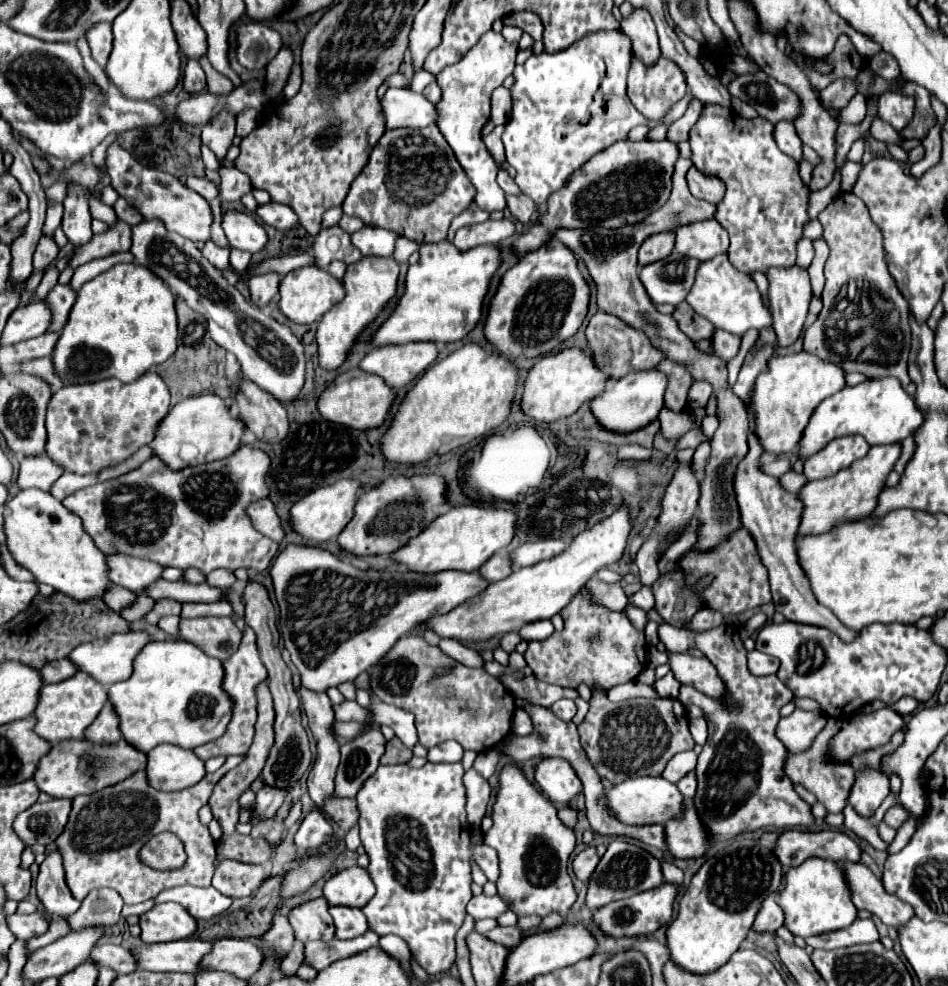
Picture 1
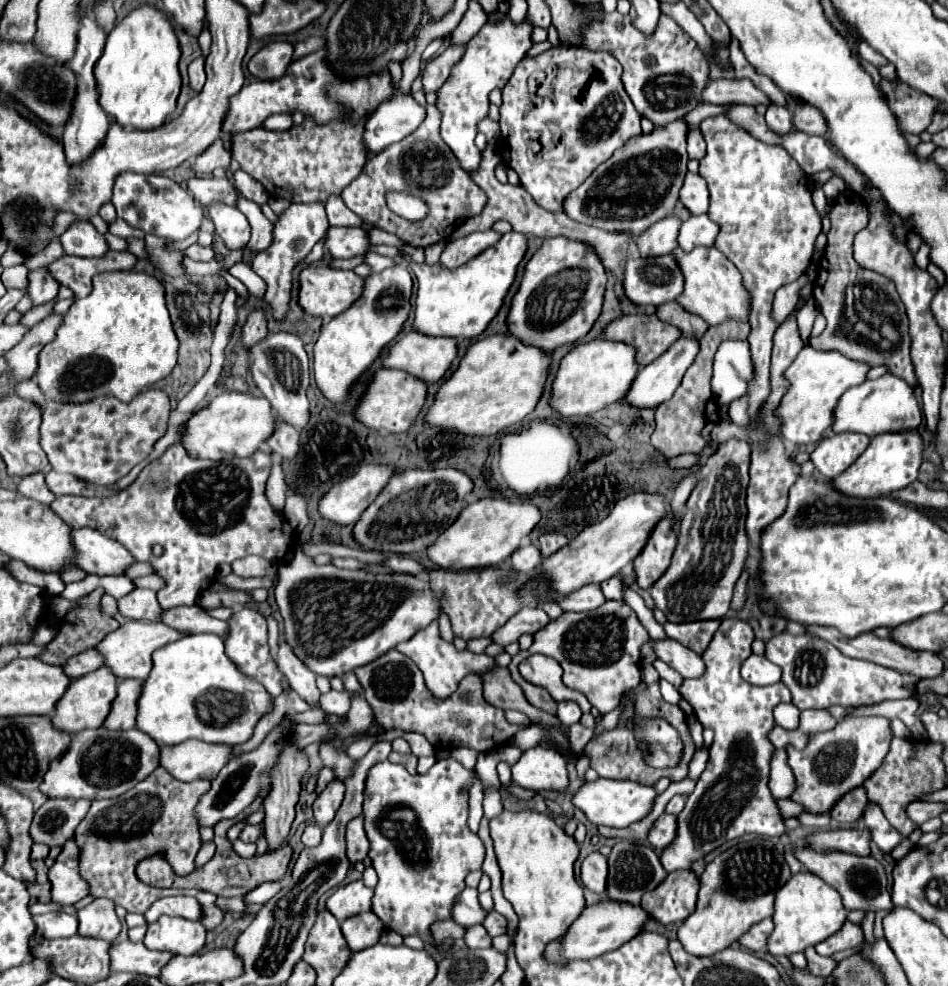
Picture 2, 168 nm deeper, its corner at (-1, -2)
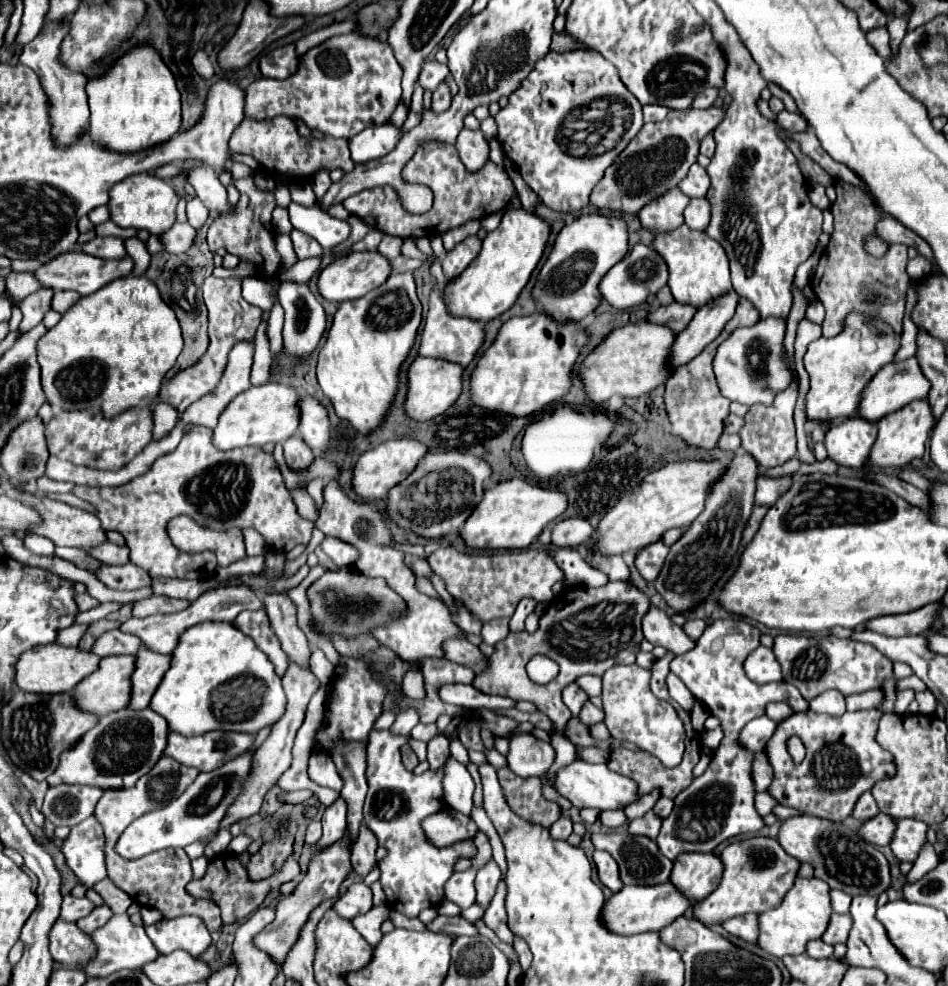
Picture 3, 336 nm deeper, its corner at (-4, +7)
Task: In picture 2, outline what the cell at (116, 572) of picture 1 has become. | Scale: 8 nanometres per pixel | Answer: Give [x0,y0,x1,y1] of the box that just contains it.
[73,528,135,576]

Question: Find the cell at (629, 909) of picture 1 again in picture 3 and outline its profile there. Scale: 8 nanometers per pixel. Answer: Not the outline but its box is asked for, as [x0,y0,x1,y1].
[670,853,724,899]

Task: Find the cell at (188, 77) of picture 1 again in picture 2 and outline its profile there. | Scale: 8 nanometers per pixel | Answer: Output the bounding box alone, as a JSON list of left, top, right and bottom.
[189,56,205,92]

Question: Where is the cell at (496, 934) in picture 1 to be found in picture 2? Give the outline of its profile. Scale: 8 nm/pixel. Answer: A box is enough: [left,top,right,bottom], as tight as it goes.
[465,926,491,948]

